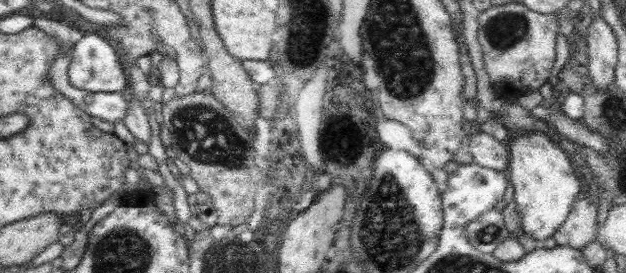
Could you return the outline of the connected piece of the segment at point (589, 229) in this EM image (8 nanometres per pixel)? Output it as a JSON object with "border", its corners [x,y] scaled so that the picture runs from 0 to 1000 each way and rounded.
{"border":[[[923,725],[915,744],[903,813],[883,872],[890,897],[911,901],[931,916],[939,886],[958,868],[958,821],[954,813],[954,755]]]}

